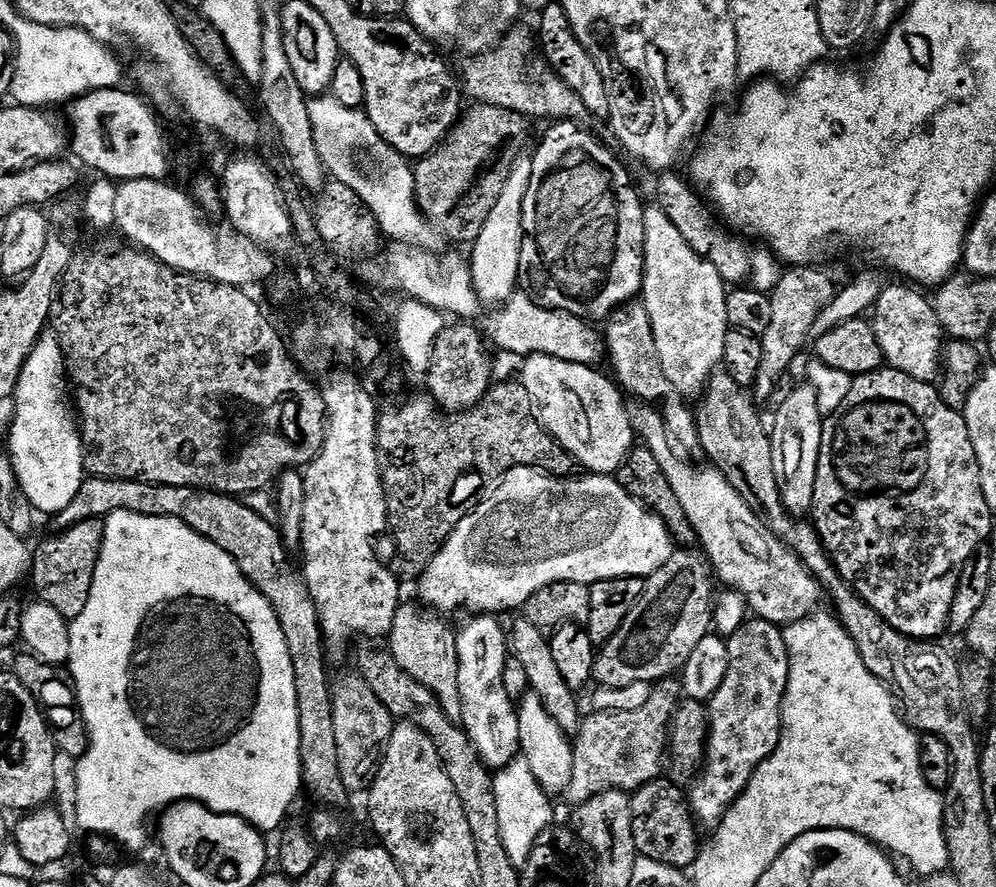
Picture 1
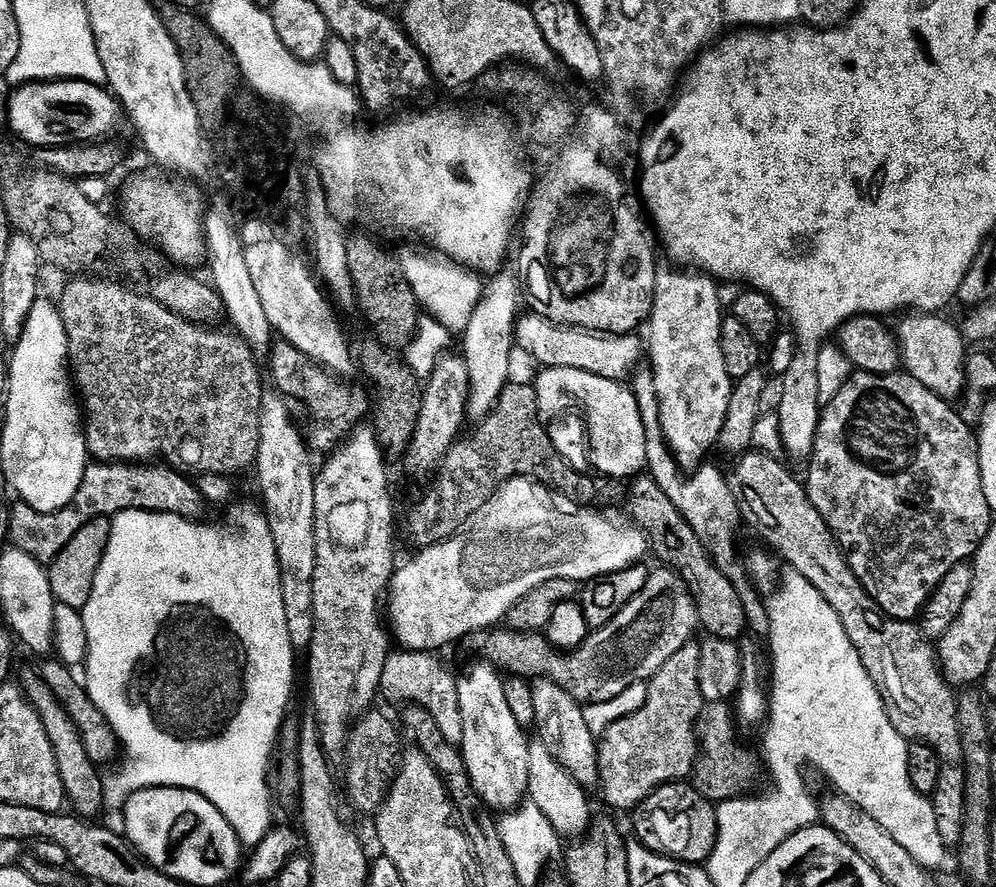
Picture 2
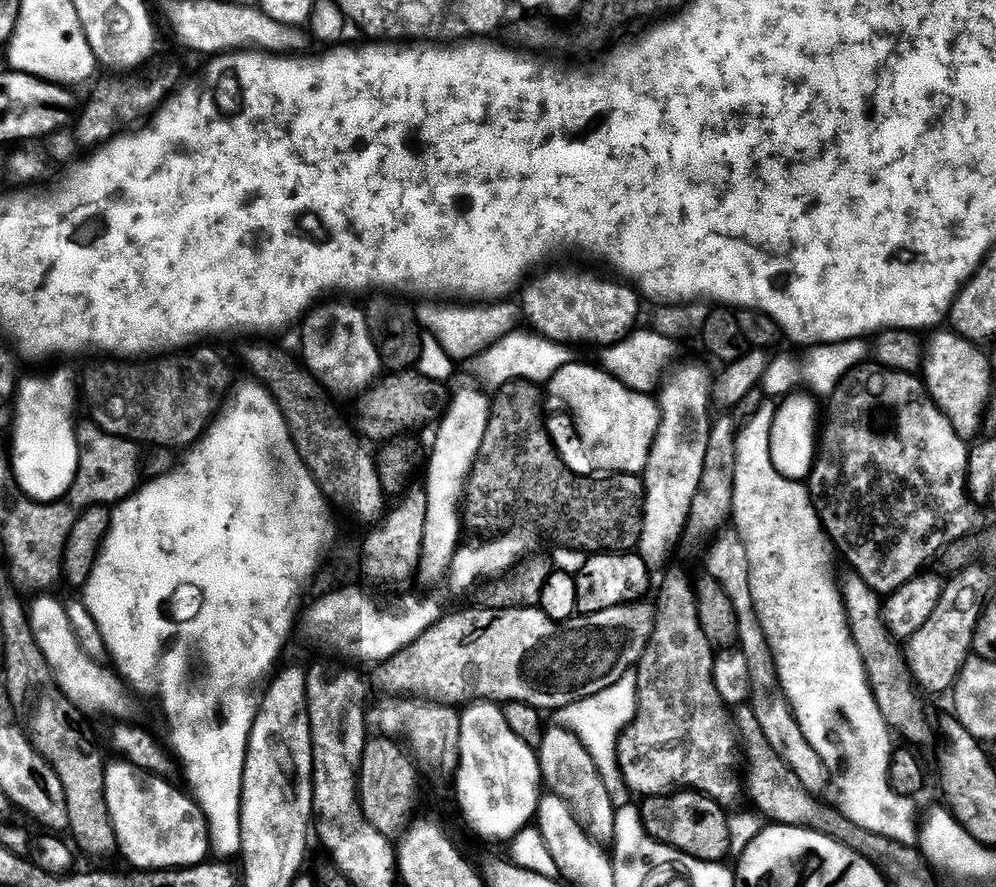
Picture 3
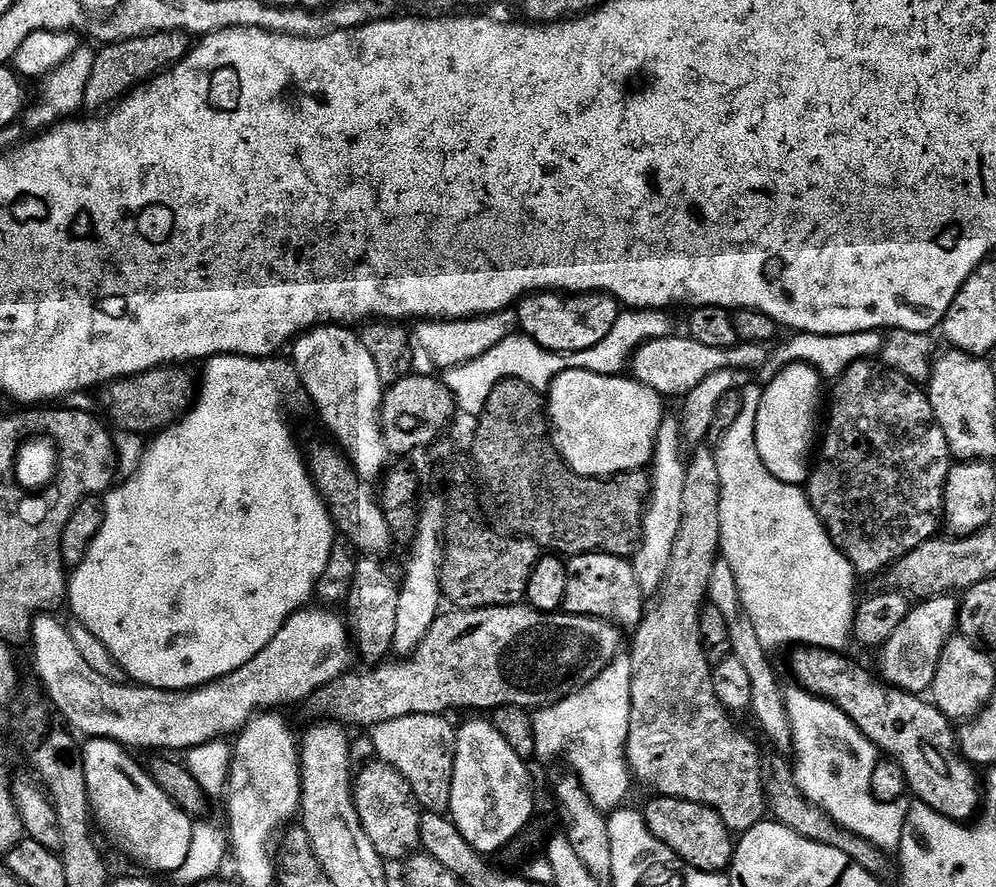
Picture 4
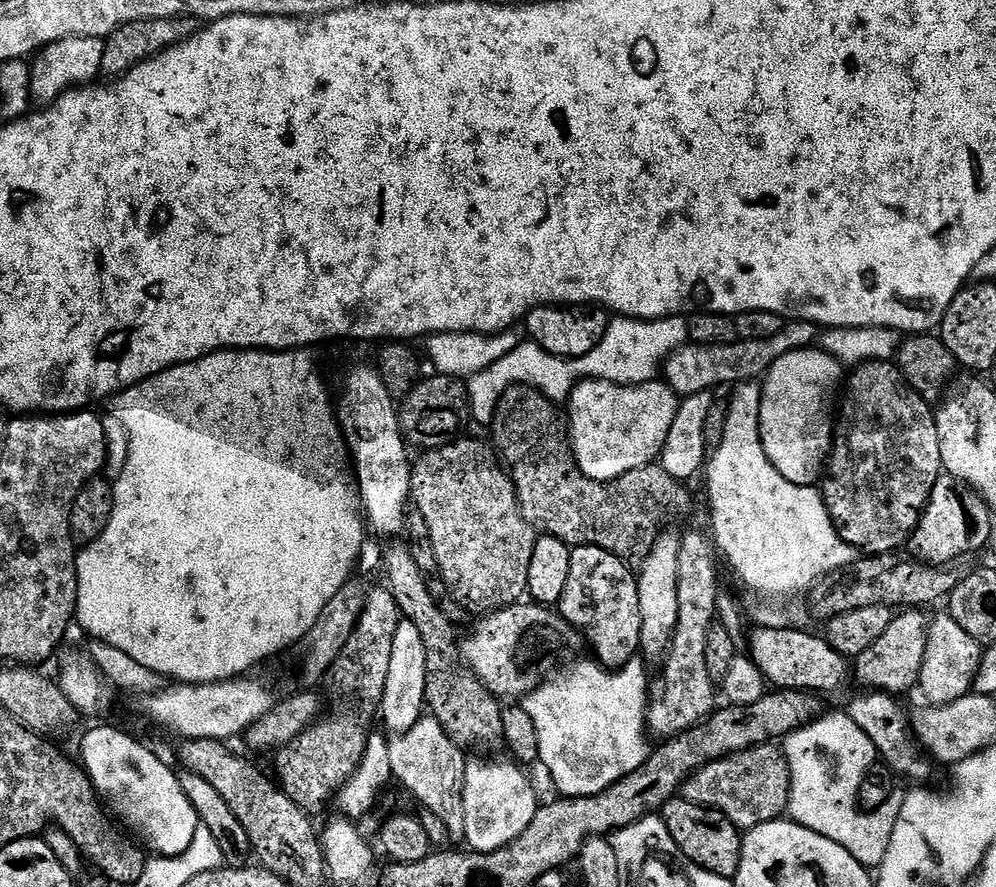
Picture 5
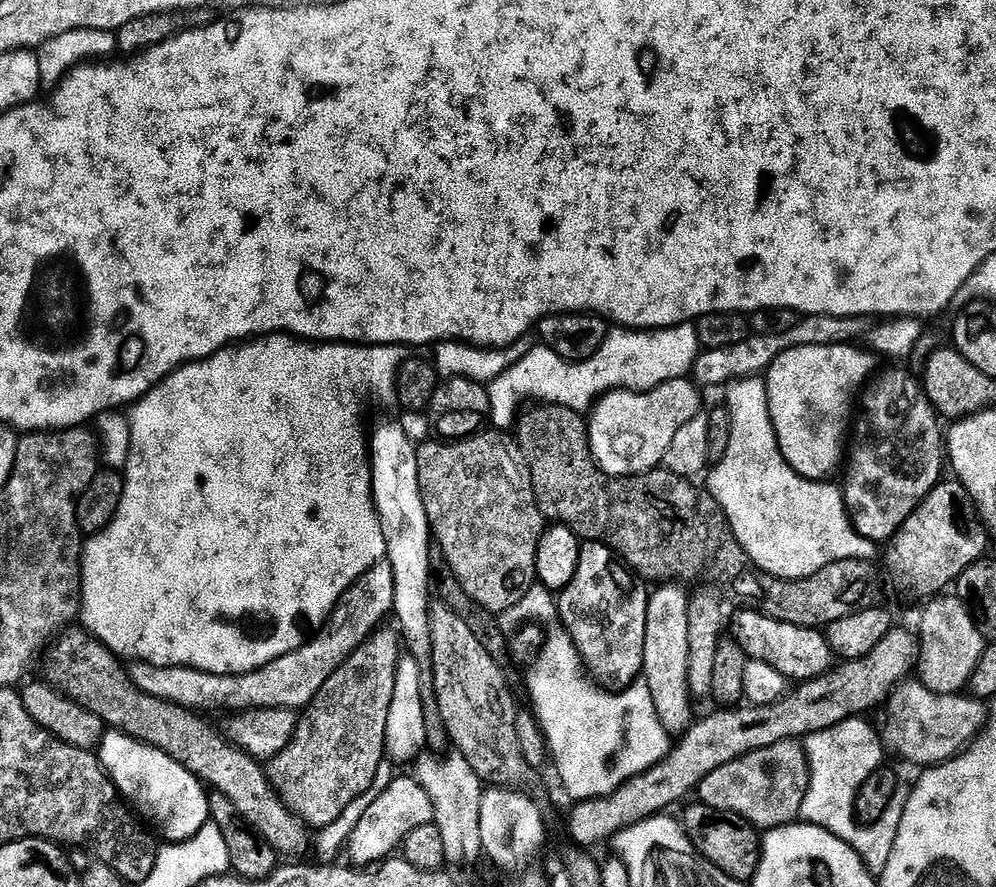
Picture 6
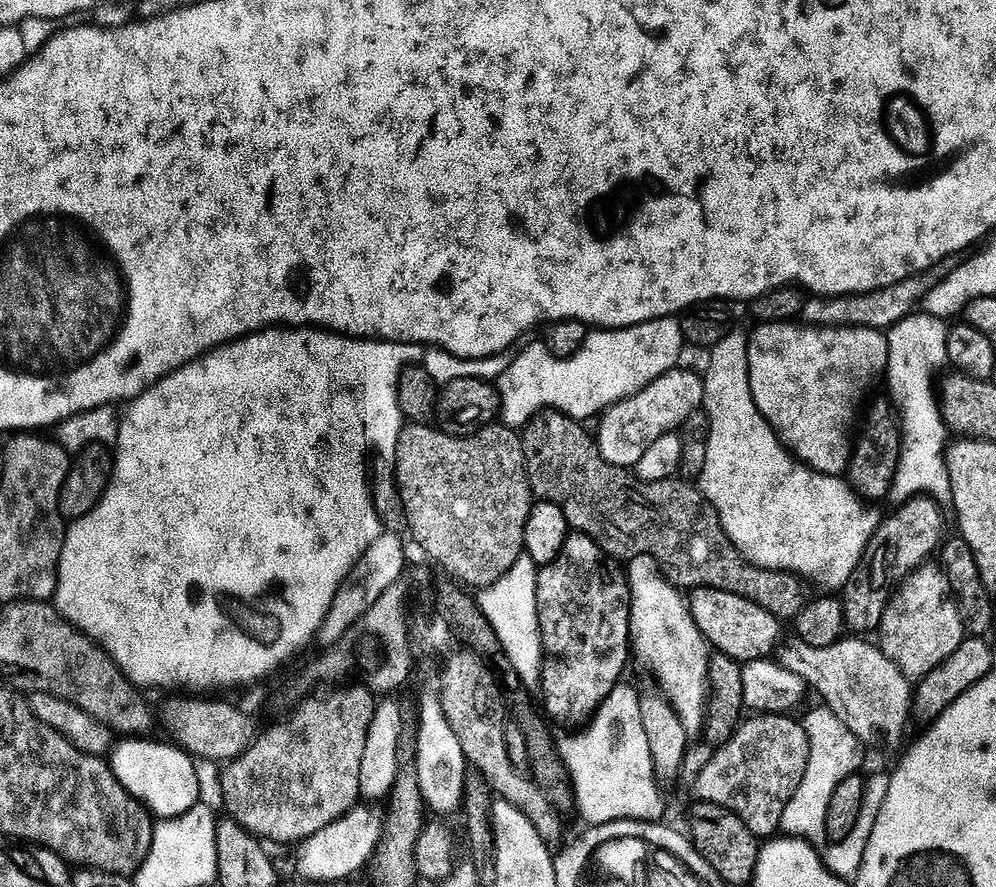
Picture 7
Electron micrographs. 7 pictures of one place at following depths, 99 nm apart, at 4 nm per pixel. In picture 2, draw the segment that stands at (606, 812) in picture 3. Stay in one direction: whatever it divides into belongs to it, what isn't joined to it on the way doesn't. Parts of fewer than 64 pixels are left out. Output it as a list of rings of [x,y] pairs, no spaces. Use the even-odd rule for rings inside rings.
[[[543,678],[531,685],[536,707],[535,731],[540,731],[539,743],[544,744],[554,754],[554,758],[585,790],[592,790],[600,783],[600,753],[597,733],[586,726],[586,718],[580,701],[566,690]]]

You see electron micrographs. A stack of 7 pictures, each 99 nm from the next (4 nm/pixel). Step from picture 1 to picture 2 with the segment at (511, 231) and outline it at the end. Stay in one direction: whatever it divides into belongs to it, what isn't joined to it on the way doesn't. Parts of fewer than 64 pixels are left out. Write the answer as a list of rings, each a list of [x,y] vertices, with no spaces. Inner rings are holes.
[[[495,273],[485,283],[483,295],[475,307],[462,333],[462,349],[467,370],[470,372],[471,392],[468,395],[468,416],[474,420],[484,419],[492,412],[497,404],[502,390],[510,382],[510,366],[512,350],[515,351],[515,325],[518,315],[519,281],[510,274]]]

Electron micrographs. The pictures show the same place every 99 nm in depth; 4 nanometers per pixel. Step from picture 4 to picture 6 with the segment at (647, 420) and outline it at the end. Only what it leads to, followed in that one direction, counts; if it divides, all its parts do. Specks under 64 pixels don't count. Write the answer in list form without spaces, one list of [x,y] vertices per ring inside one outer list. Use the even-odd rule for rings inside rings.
[[[687,377],[650,391],[614,391],[596,401],[587,421],[589,446],[598,468],[608,476],[644,475],[664,460],[680,428],[703,411],[701,389]]]

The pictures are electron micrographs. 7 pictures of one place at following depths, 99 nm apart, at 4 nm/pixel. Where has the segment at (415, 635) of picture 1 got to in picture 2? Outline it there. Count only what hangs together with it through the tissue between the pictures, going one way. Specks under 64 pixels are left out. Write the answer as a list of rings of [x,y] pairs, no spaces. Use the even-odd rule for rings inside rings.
[[[396,650],[386,658],[386,666],[382,670],[380,691],[383,699],[405,700],[408,706],[419,706],[427,710],[430,718],[438,722],[442,734],[452,744],[459,745],[462,741],[462,710],[458,702],[458,680],[439,660],[439,655],[429,652]]]

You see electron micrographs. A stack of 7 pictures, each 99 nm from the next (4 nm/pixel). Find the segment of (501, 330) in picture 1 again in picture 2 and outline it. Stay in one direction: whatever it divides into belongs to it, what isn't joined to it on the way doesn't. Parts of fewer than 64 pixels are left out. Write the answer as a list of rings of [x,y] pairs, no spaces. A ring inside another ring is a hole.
[[[533,312],[527,315],[517,319],[515,343],[544,368],[585,370],[588,374],[595,374],[608,381],[622,382],[634,374],[640,354],[644,352],[643,343],[640,344],[638,336],[634,334],[610,336],[587,332],[584,329],[552,324]]]

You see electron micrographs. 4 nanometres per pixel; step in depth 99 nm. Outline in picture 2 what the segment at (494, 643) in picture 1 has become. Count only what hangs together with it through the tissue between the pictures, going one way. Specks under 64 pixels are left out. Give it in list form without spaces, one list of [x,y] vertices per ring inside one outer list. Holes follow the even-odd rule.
[[[487,662],[476,664],[469,676],[460,676],[458,680],[458,702],[462,710],[462,751],[468,773],[472,775],[472,785],[484,803],[493,810],[512,810],[528,796],[528,771],[530,754],[528,753],[529,737],[525,729],[520,728],[514,718],[503,689],[504,680],[501,673]]]

